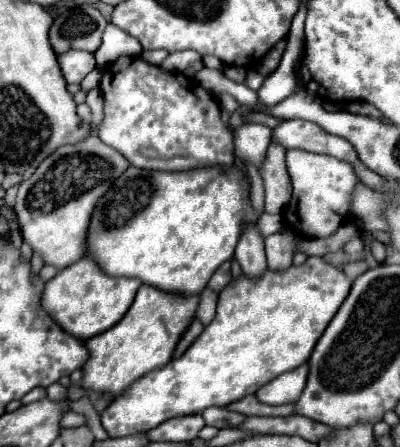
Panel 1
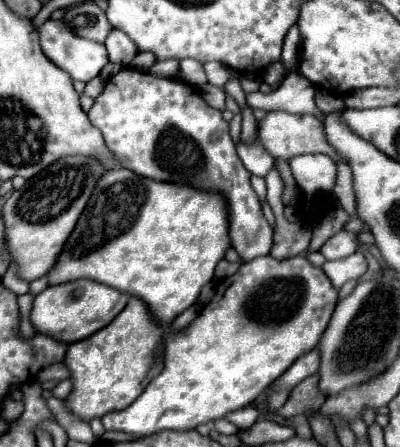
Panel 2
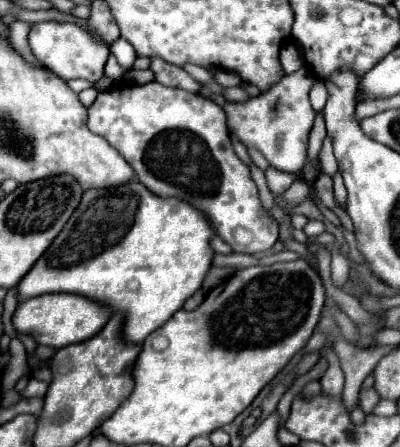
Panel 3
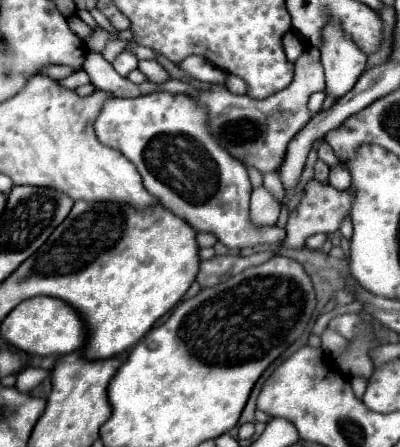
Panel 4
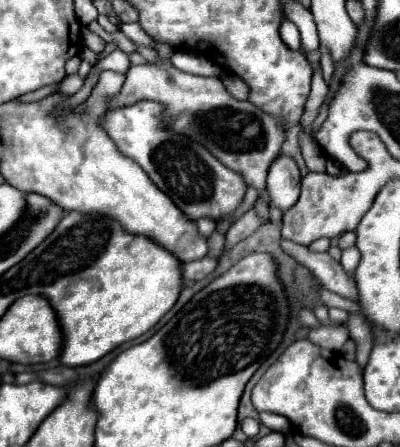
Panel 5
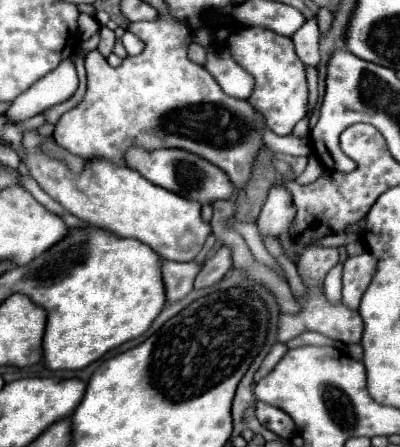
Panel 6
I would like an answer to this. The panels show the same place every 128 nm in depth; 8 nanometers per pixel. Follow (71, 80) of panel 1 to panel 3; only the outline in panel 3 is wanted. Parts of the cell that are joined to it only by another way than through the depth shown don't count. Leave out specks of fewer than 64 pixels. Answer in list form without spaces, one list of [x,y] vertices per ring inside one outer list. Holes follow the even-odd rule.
[[[42,22],[34,24],[30,30],[30,48],[32,54],[52,72],[56,72],[64,80],[84,78],[88,82],[96,82],[104,76],[104,64],[110,56],[106,44],[96,42],[84,28],[74,22]]]

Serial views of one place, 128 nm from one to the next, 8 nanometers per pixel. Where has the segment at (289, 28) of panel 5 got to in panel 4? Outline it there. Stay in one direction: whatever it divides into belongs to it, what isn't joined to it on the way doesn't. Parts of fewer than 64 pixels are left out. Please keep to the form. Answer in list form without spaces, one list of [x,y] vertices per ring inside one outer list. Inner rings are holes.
[[[288,32],[284,36],[284,52],[286,52],[288,62],[294,62],[304,52],[304,44],[302,44],[302,40],[294,32]]]

